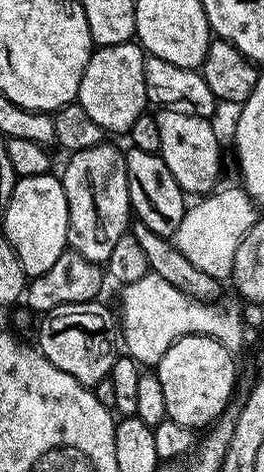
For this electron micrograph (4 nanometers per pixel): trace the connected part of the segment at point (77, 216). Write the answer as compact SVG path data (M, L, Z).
M102 141L91 149L72 152L68 159L69 164L60 181L67 193L69 247L87 257L87 261L98 265L108 264L115 250L115 241L126 235L131 227L129 186L122 148L112 147L109 141Z

